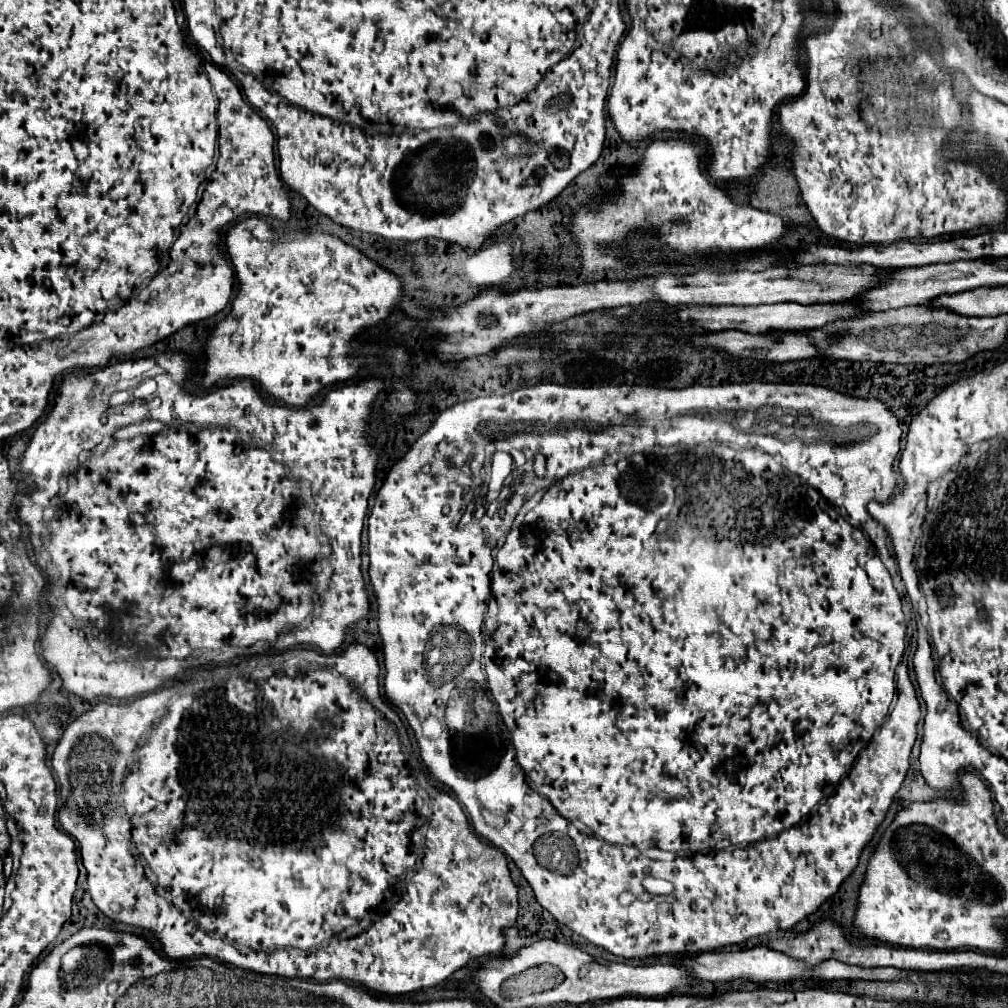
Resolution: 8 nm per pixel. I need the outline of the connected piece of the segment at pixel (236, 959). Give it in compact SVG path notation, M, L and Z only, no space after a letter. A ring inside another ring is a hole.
M353 641L345 651L339 651L333 655L323 655L313 649L291 649L283 655L251 657L247 663L241 663L241 665L251 665L251 667L247 667L245 671L239 671L237 665L233 671L229 671L229 665L221 665L215 669L199 669L187 679L181 679L171 687L163 687L149 695L143 695L141 701L135 701L135 699L127 701L131 705L117 703L117 701L99 701L89 711L81 713L75 721L67 725L51 757L51 767L59 779L59 785L61 785L59 791L63 799L63 807L59 809L59 825L65 833L69 833L75 841L79 841L79 847L81 847L79 851L83 857L83 865L87 869L87 887L99 911L117 923L151 931L155 939L161 943L161 951L165 953L165 957L173 961L203 955L203 957L213 957L227 965L257 971L263 975L313 979L319 983L341 979L341 981L351 981L355 985L363 985L373 991L389 993L389 995L403 995L403 993L435 987L443 983L449 975L453 975L457 969L465 967L469 961L475 961L485 955L495 955L495 957L501 955L505 947L503 931L515 925L517 911L519 911L518 889L511 879L507 859L499 849L483 843L473 833L461 805L447 791L441 791L429 783L421 783L421 787L425 787L425 791L429 793L433 801L431 803L433 815L429 817L427 843L425 843L425 855L423 855L425 819L421 809L425 801L419 795L417 781L407 763L409 759L403 753L399 729L395 721L387 717L387 707L379 693L379 679L377 679L379 663L375 653L363 643ZM141 735L143 735L141 739L143 745L137 747ZM135 749L141 759L141 769L135 769L135 763L133 763L137 761ZM129 765L135 769L135 773L127 775L127 811L125 811L121 779L125 777L125 767ZM85 799L93 801L91 811L99 811L99 825L107 837L113 837L115 847L113 847L113 841L109 841L105 835L97 835L97 829L89 829L89 821L87 821L89 803ZM409 873L415 873L415 875L411 877L407 885L407 893L401 897L399 903L391 907L391 903L401 893L399 887L405 887L405 879Z

